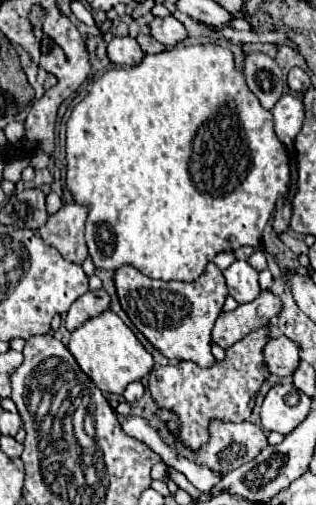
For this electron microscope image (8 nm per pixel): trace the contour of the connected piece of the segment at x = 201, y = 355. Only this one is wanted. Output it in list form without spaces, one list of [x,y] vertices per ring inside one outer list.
[[[209,262],[207,268],[205,268],[205,272],[197,280],[193,280],[193,282],[153,280],[149,276],[143,276],[133,266],[121,266],[121,268],[117,268],[115,276],[113,276],[113,282],[115,282],[117,296],[119,296],[119,302],[121,302],[123,310],[125,310],[125,314],[137,326],[137,330],[153,344],[153,348],[157,352],[161,352],[169,360],[191,360],[191,362],[199,364],[201,368],[213,366],[215,358],[213,358],[211,346],[209,346],[209,342],[211,342],[211,330],[213,330],[213,324],[215,324],[217,316],[221,314],[223,302],[227,298],[225,278],[223,278],[221,270],[213,262]]]

